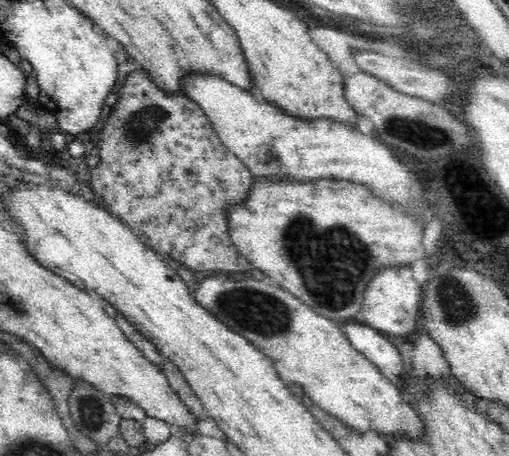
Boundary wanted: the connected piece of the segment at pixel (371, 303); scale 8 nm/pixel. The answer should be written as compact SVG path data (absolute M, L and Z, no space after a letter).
M389 266L379 270L368 283L360 311L365 316L367 326L393 340L394 335L408 335L420 329L423 320L420 309L422 298L423 287L419 287L413 278L410 266Z

